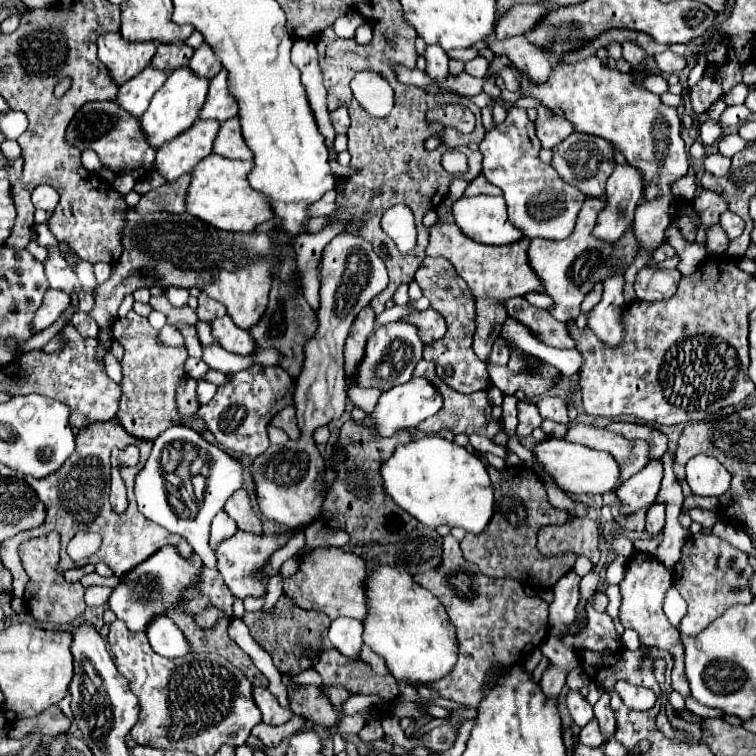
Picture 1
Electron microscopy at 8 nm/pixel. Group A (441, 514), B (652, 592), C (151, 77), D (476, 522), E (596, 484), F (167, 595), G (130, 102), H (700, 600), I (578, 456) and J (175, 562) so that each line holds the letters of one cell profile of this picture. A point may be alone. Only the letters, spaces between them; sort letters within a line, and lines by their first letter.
A D
B
C G
E I
F J
H

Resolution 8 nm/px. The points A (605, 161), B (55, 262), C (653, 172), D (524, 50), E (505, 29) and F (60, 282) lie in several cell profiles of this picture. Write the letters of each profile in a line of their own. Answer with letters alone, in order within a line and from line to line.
A
B F
C
D
E

